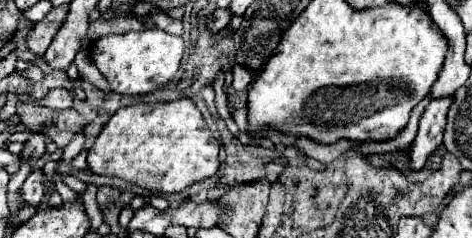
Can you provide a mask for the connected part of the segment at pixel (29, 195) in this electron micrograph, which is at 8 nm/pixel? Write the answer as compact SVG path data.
M36 169L36 171L32 171L32 173L26 177L26 181L24 181L22 189L20 189L20 205L22 205L22 207L30 205L30 207L38 209L40 203L42 203L42 197L44 197L42 171Z

